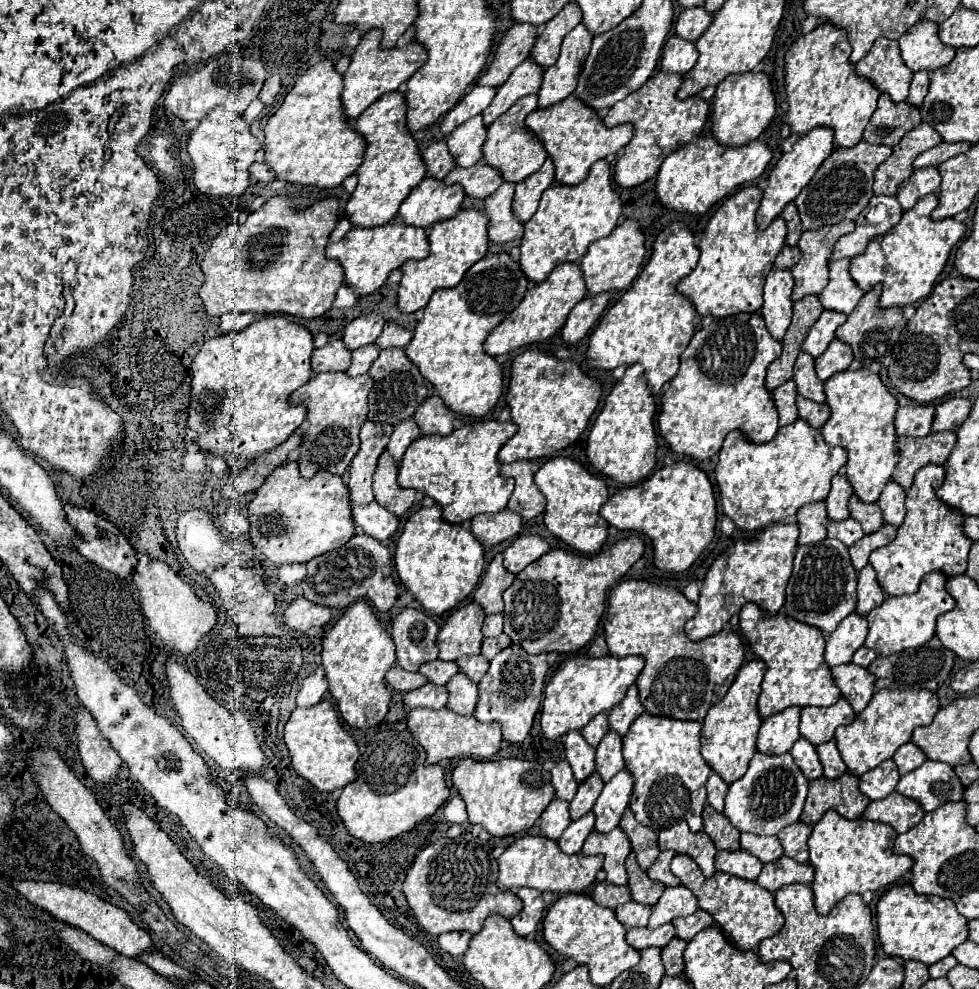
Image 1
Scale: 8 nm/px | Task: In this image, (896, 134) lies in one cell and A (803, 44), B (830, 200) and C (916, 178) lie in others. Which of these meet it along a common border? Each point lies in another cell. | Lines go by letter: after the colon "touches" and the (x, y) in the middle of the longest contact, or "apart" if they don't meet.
A: touches (871, 115)
B: touches (877, 144)
C: apart

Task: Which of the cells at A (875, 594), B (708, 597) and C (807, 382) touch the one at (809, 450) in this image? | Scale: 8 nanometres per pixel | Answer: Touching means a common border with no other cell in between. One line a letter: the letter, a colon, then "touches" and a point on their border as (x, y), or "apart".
A: apart
B: touches (770, 524)
C: apart

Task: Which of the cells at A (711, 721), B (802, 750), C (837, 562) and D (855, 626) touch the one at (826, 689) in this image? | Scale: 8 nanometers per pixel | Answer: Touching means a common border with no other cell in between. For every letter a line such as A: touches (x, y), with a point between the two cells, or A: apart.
A: touches (760, 686)
B: apart
C: touches (804, 622)
D: touches (824, 652)

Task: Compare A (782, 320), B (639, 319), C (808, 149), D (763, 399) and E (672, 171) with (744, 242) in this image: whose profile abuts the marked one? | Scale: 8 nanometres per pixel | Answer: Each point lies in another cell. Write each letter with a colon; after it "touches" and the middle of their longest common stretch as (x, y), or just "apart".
A: touches (763, 287)
B: touches (686, 276)
C: touches (757, 211)
D: touches (736, 314)
E: touches (731, 193)

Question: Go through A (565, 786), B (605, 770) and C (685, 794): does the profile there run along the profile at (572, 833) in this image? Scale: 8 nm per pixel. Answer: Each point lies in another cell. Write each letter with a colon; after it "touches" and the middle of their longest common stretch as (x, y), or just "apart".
A: apart
B: apart
C: apart

